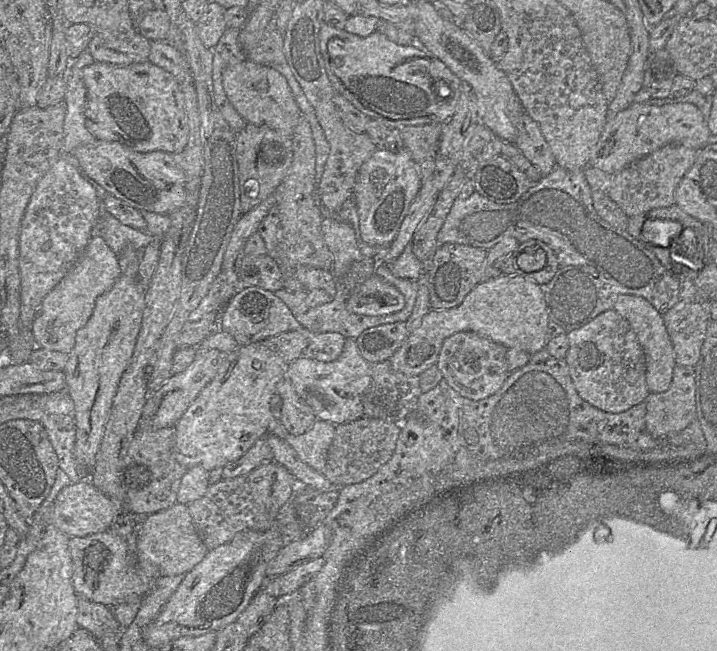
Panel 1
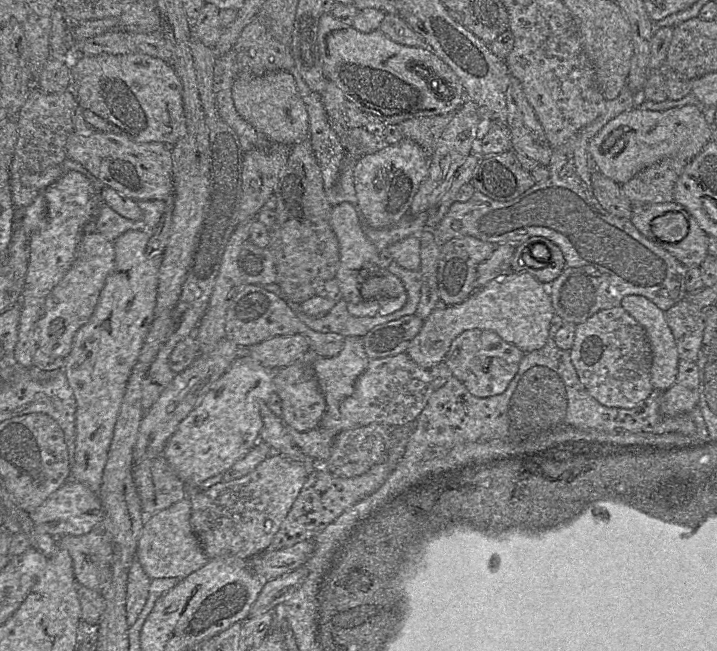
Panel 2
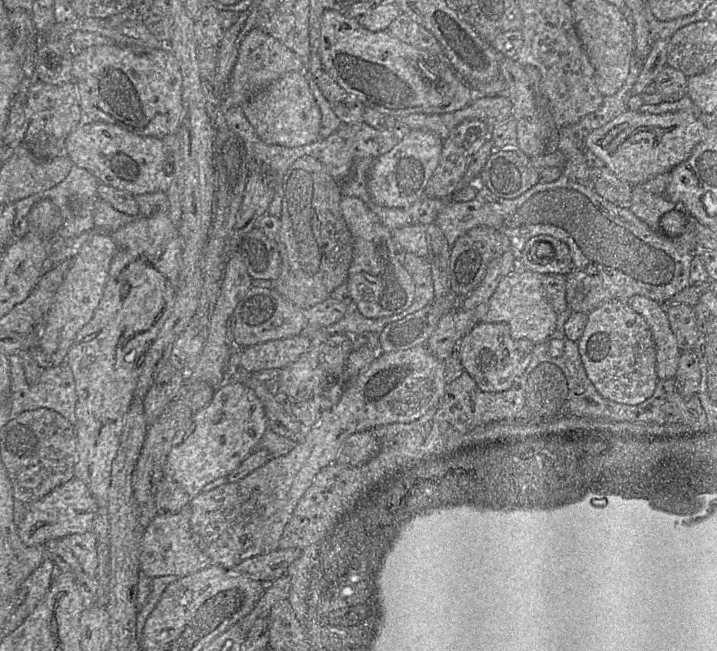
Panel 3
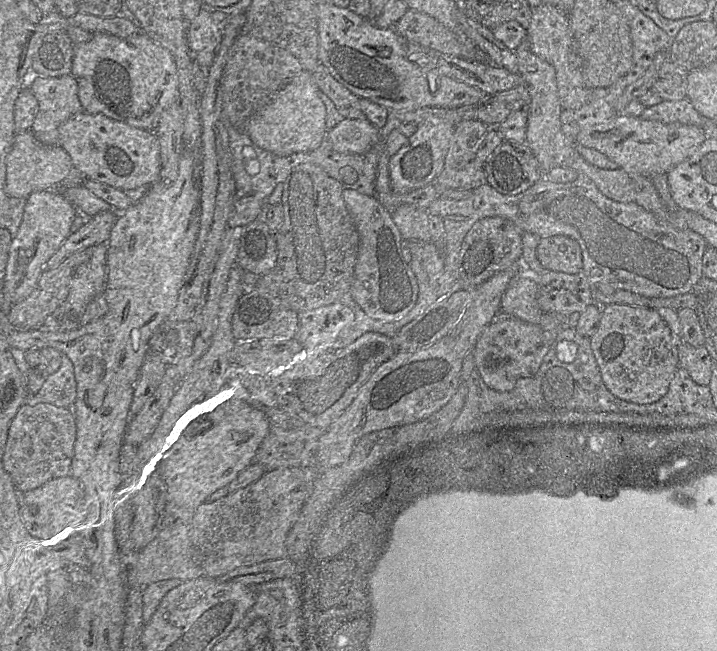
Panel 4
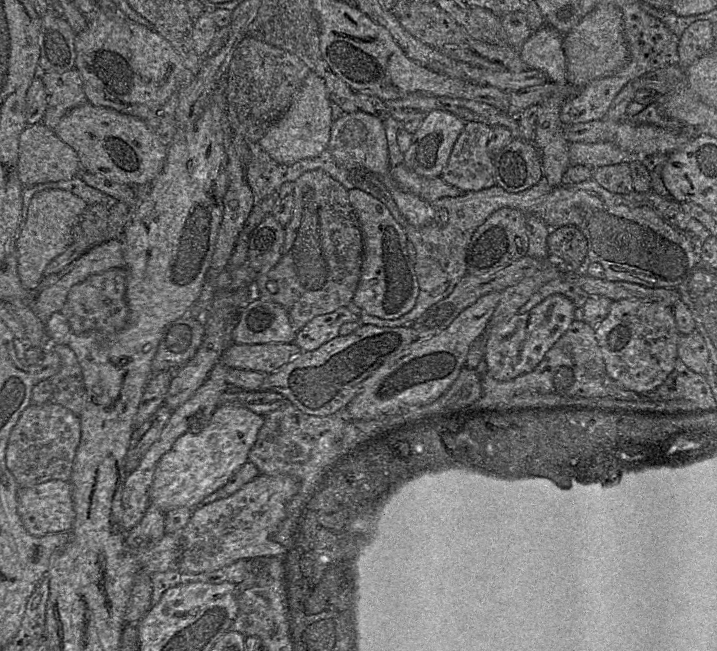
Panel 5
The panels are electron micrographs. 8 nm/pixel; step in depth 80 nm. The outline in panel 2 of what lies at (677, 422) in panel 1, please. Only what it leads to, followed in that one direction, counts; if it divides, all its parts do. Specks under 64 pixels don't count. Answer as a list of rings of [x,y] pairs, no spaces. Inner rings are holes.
[[[680,359],[674,384],[662,393],[660,412],[676,416],[691,411],[698,405],[699,386],[697,363]]]

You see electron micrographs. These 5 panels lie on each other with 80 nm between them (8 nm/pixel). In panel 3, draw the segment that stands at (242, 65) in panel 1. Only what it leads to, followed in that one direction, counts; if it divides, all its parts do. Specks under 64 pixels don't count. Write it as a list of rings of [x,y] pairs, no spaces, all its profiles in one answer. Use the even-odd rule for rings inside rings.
[[[288,72],[257,92],[242,106],[245,117],[265,143],[298,147],[319,139],[321,112],[310,90],[308,78],[304,73]]]

